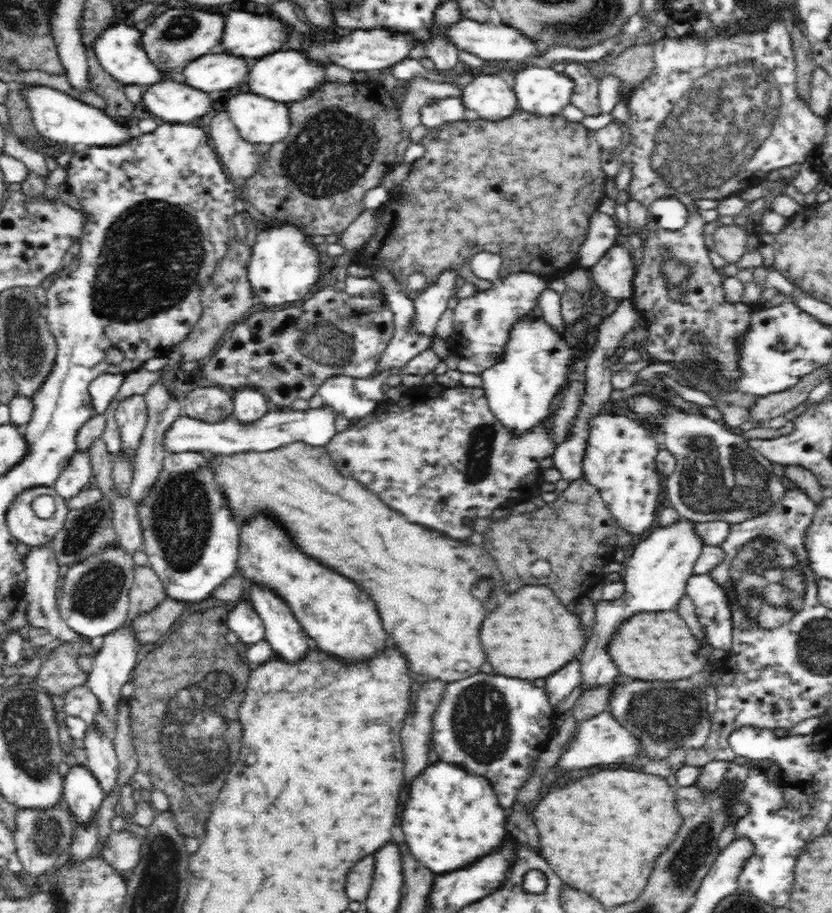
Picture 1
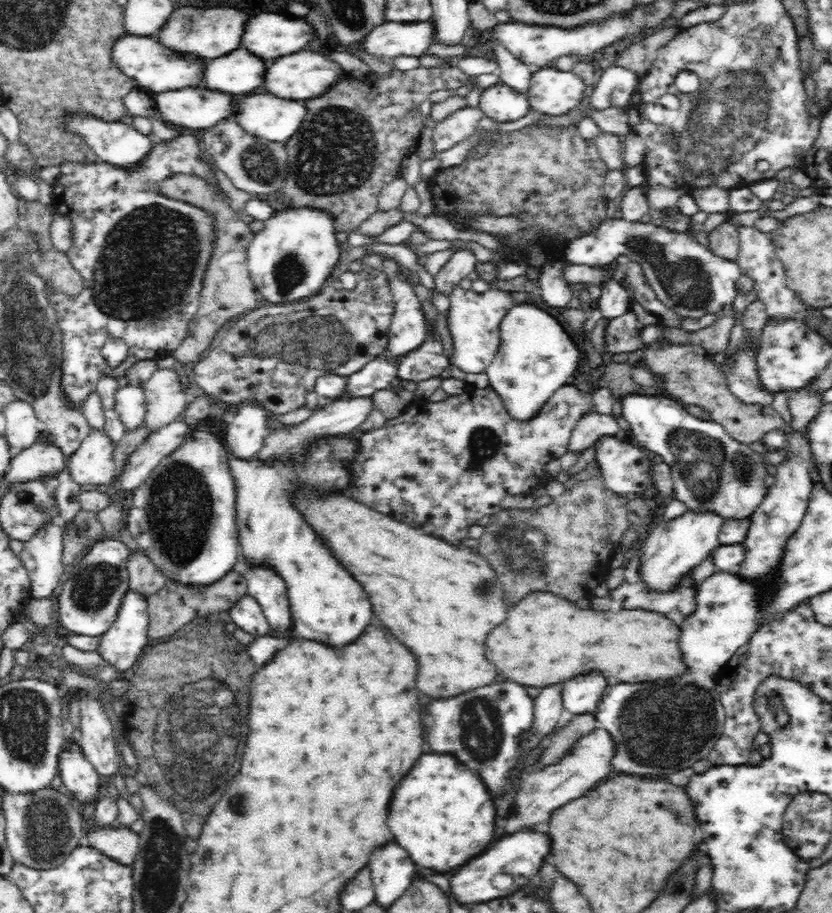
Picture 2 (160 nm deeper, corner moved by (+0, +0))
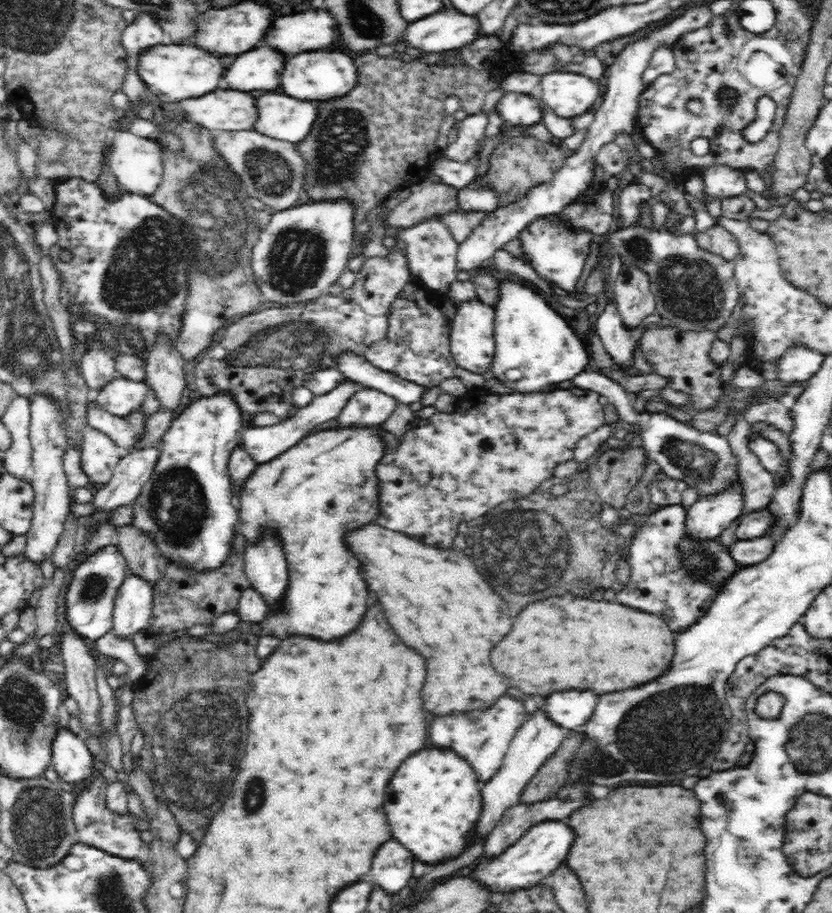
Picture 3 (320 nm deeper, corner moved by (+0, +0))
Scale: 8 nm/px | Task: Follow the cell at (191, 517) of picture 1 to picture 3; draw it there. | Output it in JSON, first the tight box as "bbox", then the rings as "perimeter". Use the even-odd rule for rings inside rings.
{"bbox":[130,395,243,573],"perimeter":[[[216,395],[215,397],[190,396],[181,412],[176,414],[167,433],[163,436],[162,450],[159,461],[156,463],[152,476],[146,481],[138,496],[130,504],[132,507],[132,522],[130,525],[140,531],[144,535],[148,535],[154,543],[154,549],[158,549],[160,556],[166,558],[169,564],[176,565],[188,573],[211,573],[225,565],[228,557],[234,552],[232,544],[234,544],[234,534],[236,534],[239,515],[236,506],[232,504],[235,495],[235,485],[232,475],[229,471],[229,454],[236,444],[236,432],[242,428],[243,418],[242,410],[236,406],[236,403],[228,397],[228,395]]]}

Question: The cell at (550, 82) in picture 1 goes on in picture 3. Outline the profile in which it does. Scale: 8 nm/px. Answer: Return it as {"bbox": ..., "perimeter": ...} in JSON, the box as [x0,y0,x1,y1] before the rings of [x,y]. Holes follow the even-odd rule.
{"bbox":[540,70,600,119],"perimeter":[[[571,70],[554,71],[540,78],[540,102],[565,119],[579,116],[600,101],[598,83]]]}

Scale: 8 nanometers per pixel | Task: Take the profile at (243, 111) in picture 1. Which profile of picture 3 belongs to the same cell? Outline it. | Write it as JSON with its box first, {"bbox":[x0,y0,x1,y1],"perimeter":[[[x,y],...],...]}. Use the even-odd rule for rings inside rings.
{"bbox":[252,94,316,142],"perimeter":[[[286,94],[254,97],[257,118],[252,130],[285,142],[300,142],[308,134],[316,118],[316,102],[302,102]]]}

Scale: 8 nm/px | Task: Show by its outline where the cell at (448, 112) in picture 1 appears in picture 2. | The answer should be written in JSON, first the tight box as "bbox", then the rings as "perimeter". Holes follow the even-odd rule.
{"bbox":[432,106,483,151],"perimeter":[[[464,106],[444,120],[436,122],[432,128],[432,140],[436,151],[443,151],[454,147],[463,139],[470,137],[477,129],[478,122],[482,119],[483,113],[479,108]]]}

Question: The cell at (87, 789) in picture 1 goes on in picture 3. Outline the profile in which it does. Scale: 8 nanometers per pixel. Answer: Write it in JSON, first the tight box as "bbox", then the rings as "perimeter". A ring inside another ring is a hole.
{"bbox":[51,728,94,786],"perimeter":[[[62,728],[54,739],[53,757],[51,767],[58,773],[60,780],[73,784],[73,786],[80,786],[86,782],[86,778],[90,780],[94,776],[94,757],[92,752],[86,748],[86,743],[81,735],[75,735],[68,728]]]}

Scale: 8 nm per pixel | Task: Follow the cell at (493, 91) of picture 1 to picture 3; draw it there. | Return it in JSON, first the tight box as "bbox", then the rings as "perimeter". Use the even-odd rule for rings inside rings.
{"bbox":[496,91,541,125],"perimeter":[[[507,91],[496,104],[496,112],[505,125],[536,125],[541,121],[539,104],[532,95]]]}

